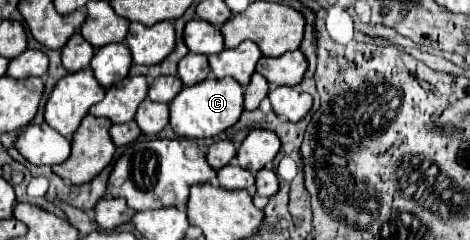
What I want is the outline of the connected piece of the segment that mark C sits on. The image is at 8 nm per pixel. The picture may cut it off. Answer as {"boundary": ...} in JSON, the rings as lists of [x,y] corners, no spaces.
{"boundary":[[[213,79],[183,87],[181,93],[169,105],[169,125],[179,137],[201,139],[201,137],[217,137],[225,129],[233,127],[243,113],[243,87],[235,79]]]}

